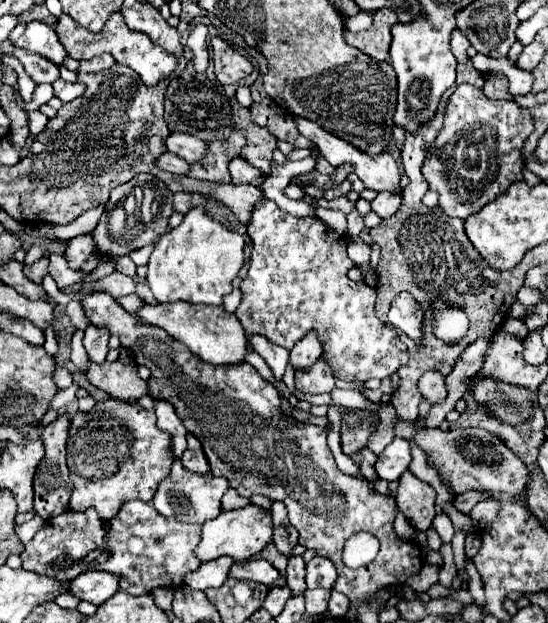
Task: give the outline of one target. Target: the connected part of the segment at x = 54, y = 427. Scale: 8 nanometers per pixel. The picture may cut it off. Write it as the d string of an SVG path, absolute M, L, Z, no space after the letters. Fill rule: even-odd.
M59 416L55 422L43 428L43 446L45 456L37 466L35 474L35 514L41 518L55 518L55 514L63 514L63 510L69 510L69 496L71 496L71 480L69 470L65 462L65 442L67 442L67 430L69 430L69 416Z

